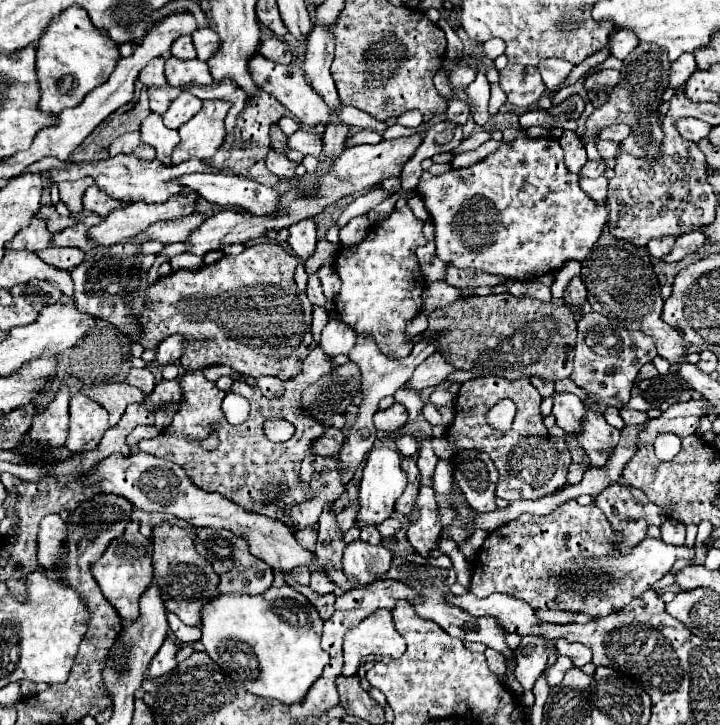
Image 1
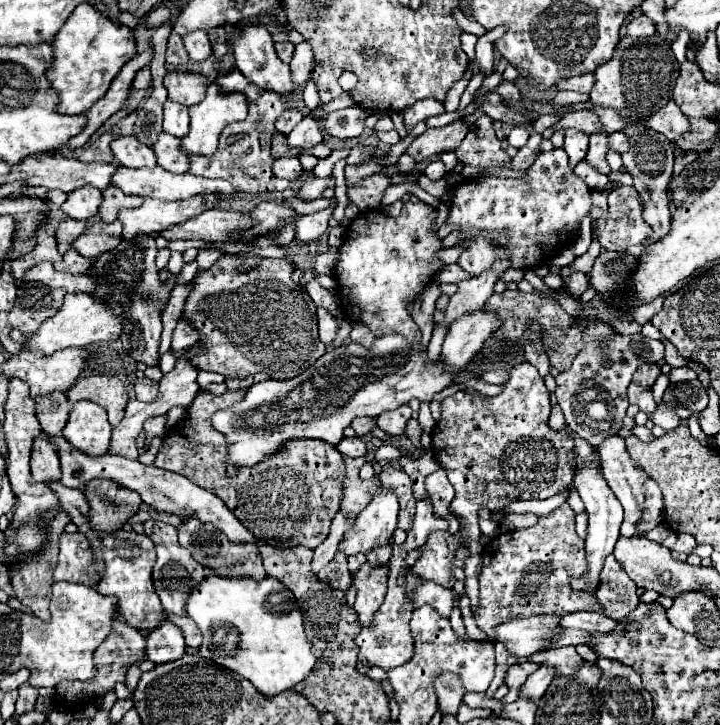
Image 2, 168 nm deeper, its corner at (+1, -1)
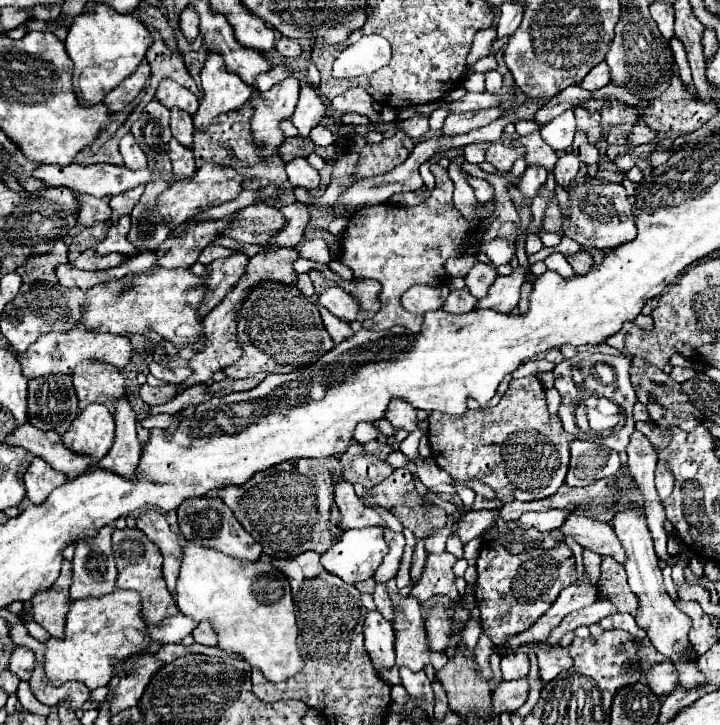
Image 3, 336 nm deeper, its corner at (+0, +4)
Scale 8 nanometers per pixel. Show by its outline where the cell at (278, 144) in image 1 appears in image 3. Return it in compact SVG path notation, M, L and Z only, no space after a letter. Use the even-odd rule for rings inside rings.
M286 137L278 149L278 155L282 157L282 161L292 161L294 157L308 157L312 151L314 151L312 139Z

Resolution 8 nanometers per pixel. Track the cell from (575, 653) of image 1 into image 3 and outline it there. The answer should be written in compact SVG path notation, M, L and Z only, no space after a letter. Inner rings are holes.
M550 647L550 649L538 651L538 667L544 683L554 679L560 671L570 669L572 665L574 665L574 659L570 657L568 647Z

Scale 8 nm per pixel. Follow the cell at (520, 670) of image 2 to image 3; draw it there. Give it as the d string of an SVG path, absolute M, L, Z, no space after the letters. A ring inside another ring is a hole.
M514 653L514 655L502 657L502 675L506 681L526 677L528 669L530 669L530 659L524 653Z

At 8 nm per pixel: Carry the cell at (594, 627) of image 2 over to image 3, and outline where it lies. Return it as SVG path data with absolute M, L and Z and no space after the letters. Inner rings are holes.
M614 613L610 617L604 617L598 625L602 629L624 629L630 635L634 635L636 639L642 639L644 637L644 633L636 627L636 621L634 621L634 617L630 613Z

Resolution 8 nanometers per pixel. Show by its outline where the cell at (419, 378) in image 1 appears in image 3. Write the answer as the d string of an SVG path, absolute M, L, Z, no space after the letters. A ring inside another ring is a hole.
M518 267L506 277L496 277L490 285L488 295L478 299L476 309L496 309L498 313L512 313L520 299L520 287L526 281L526 273Z

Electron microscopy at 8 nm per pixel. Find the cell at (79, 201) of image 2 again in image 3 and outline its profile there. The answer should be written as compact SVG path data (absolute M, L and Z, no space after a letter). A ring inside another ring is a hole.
M74 193L76 203L80 205L78 221L84 227L90 227L94 221L108 221L110 219L110 197L90 197L84 193Z

